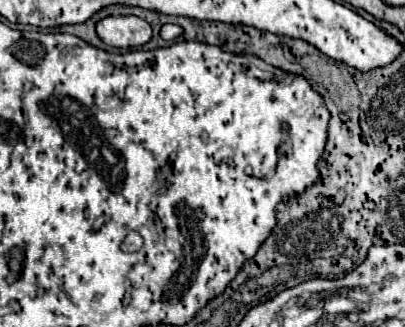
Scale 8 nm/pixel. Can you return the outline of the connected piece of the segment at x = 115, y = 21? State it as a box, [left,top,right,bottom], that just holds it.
[95,16,151,48]

